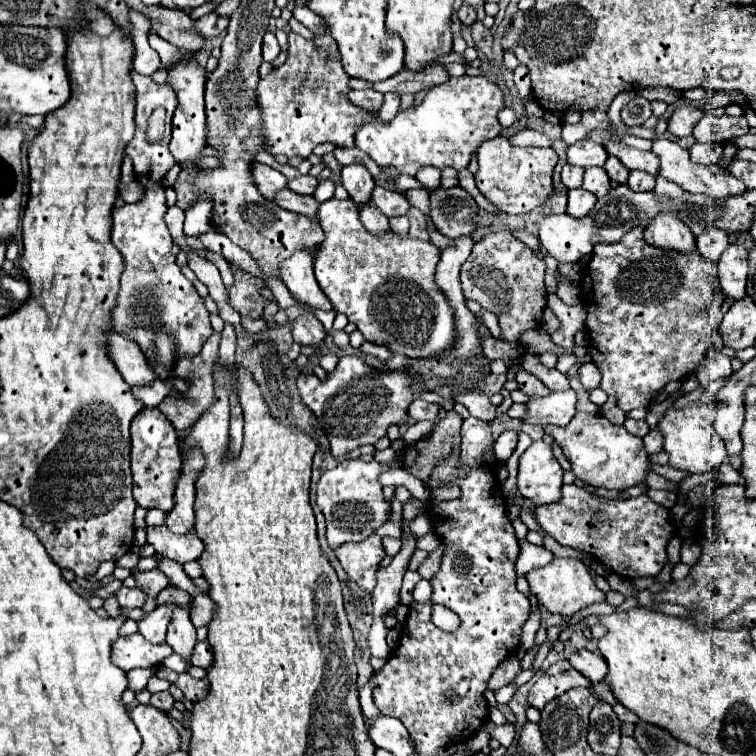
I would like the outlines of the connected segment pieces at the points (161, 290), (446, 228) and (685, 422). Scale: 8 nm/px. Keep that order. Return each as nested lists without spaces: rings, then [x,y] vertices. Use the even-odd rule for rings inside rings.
[[[131,71],[131,79],[135,83],[135,137],[125,149],[125,155],[133,161],[135,179],[143,187],[141,201],[133,205],[121,205],[113,209],[113,229],[111,241],[119,249],[125,259],[125,271],[121,275],[121,289],[117,297],[117,305],[113,309],[113,329],[121,335],[133,339],[143,353],[149,357],[153,355],[153,331],[157,327],[167,327],[177,339],[177,355],[195,355],[203,347],[203,343],[213,333],[209,323],[209,311],[203,305],[203,299],[197,295],[193,283],[181,273],[175,263],[175,255],[171,253],[173,239],[165,225],[165,189],[161,179],[165,173],[175,165],[175,159],[169,153],[169,139],[171,139],[171,117],[177,107],[175,91],[169,83],[155,83],[151,77],[139,75]],[[163,105],[167,109],[167,131],[159,143],[150,143],[146,138],[148,119],[153,112],[153,107]]]
[[[439,187],[429,197],[429,217],[445,237],[461,237],[473,233],[481,225],[489,225],[489,215],[461,187]]]
[[[715,403],[709,405],[685,405],[681,409],[667,409],[663,419],[657,423],[663,439],[665,451],[669,455],[669,465],[689,473],[709,473],[727,459],[725,443],[713,427],[715,423]]]

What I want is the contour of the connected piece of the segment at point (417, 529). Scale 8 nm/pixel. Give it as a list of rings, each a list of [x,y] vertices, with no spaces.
[[[419,513],[419,515],[411,521],[409,529],[411,529],[417,537],[421,537],[421,535],[425,535],[425,533],[433,531],[433,525],[431,525],[431,521],[429,521],[429,517],[427,517],[425,513]]]

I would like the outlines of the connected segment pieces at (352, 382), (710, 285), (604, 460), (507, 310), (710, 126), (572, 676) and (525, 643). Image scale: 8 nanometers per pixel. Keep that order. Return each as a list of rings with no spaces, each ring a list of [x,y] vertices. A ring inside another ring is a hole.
[[[343,357],[325,383],[321,383],[315,375],[301,375],[297,379],[297,389],[305,405],[321,419],[321,427],[331,443],[331,453],[339,457],[357,447],[377,443],[391,423],[409,421],[407,407],[413,401],[411,383],[413,377],[407,373],[379,373],[367,367],[359,357]]]
[[[633,227],[623,235],[619,243],[599,243],[593,247],[593,257],[587,265],[587,277],[581,279],[581,299],[587,305],[587,329],[591,335],[589,353],[599,367],[603,379],[601,389],[607,395],[617,397],[617,407],[625,413],[639,407],[649,407],[655,391],[669,381],[691,375],[699,363],[707,357],[711,347],[711,331],[715,321],[715,283],[717,265],[709,263],[699,251],[679,253],[661,247],[653,247],[643,239],[643,227]]]
[[[579,411],[567,427],[547,425],[545,433],[549,433],[561,447],[575,477],[593,487],[627,489],[645,481],[645,473],[649,471],[649,457],[643,449],[643,439],[627,433],[623,425],[613,425],[601,413]]]
[[[507,227],[479,239],[473,245],[469,259],[461,265],[461,287],[465,299],[473,299],[481,307],[493,311],[499,317],[501,337],[509,343],[517,343],[521,331],[541,327],[547,301],[543,277],[545,263],[537,259],[535,253]]]
[[[723,115],[723,117],[703,117],[695,129],[693,129],[693,135],[697,141],[703,141],[703,143],[725,143],[725,141],[731,141],[735,137],[741,137],[749,133],[749,123],[745,119],[745,115],[741,117],[729,117],[729,115]]]
[[[563,659],[563,661],[557,661],[555,665],[551,665],[537,679],[537,683],[531,687],[531,691],[527,695],[527,705],[541,711],[551,699],[557,699],[565,691],[569,691],[573,687],[589,687],[589,685],[591,685],[591,681],[583,679],[583,675],[579,671],[575,671],[567,659]]]
[[[539,609],[535,612],[531,612],[529,619],[526,621],[522,628],[522,634],[520,638],[520,646],[529,651],[534,645],[534,639],[536,632],[540,628],[540,613]]]

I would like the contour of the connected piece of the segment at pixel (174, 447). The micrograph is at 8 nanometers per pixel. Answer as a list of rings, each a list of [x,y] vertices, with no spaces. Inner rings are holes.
[[[143,409],[131,421],[131,471],[133,497],[145,509],[161,509],[169,513],[175,507],[175,483],[179,481],[181,449],[179,435],[159,409]]]

